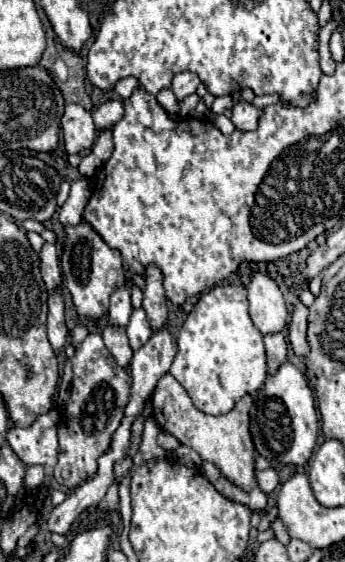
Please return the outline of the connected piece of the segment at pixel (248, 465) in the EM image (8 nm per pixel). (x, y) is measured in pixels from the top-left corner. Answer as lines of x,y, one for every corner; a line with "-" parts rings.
166,373
156,383
156,389
152,393
152,411
154,411
152,417
158,423
158,427
162,431
168,431
170,435
174,435
182,445
192,447
202,457
202,461
214,463
230,481
242,485
244,489
256,487
254,443
252,443
250,431
248,431
250,405
252,405
252,397
246,395
236,403
236,407
228,415
218,415
218,417
206,415
192,405
186,389
170,373

